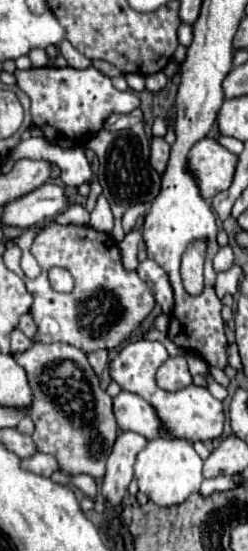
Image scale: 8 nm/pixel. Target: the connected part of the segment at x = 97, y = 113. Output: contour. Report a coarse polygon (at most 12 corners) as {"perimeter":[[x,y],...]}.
{"perimeter":[[94,66],[16,70],[34,126],[84,146],[140,108]]}

